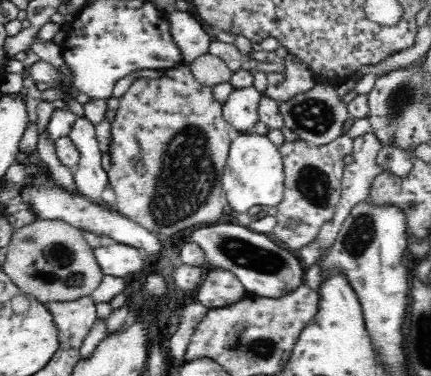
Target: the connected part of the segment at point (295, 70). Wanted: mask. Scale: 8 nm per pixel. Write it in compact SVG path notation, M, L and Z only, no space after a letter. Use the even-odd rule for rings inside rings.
M288 53L285 56L285 61L288 62L289 68L285 71L286 81L279 87L274 85L266 85L266 89L259 91L264 97L270 99L285 100L292 97L295 93L308 91L315 87L317 81L306 63L300 57Z

